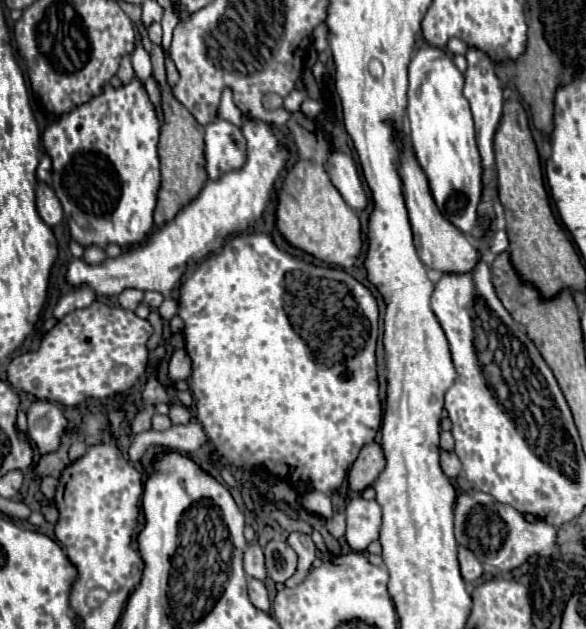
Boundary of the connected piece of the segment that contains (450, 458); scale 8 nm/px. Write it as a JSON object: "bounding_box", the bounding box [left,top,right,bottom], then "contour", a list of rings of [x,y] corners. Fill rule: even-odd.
{"bounding_box":[441,451,461,479],"contour":[[[441,451],[441,469],[449,479],[455,479],[459,475],[459,471],[461,471],[459,457],[455,453],[451,453],[451,451]]]}

